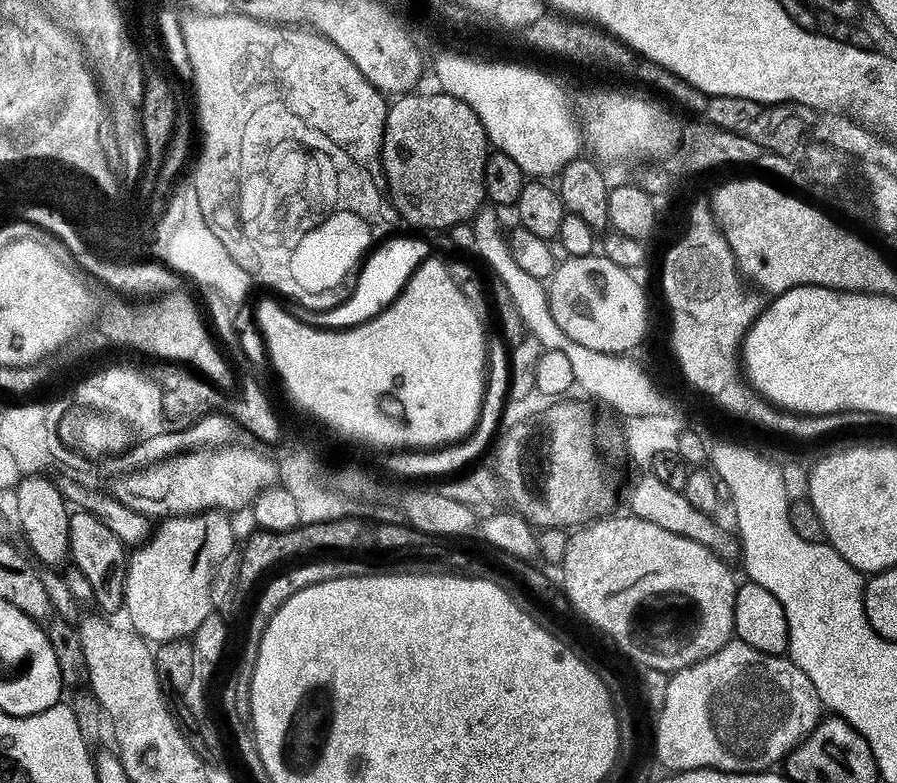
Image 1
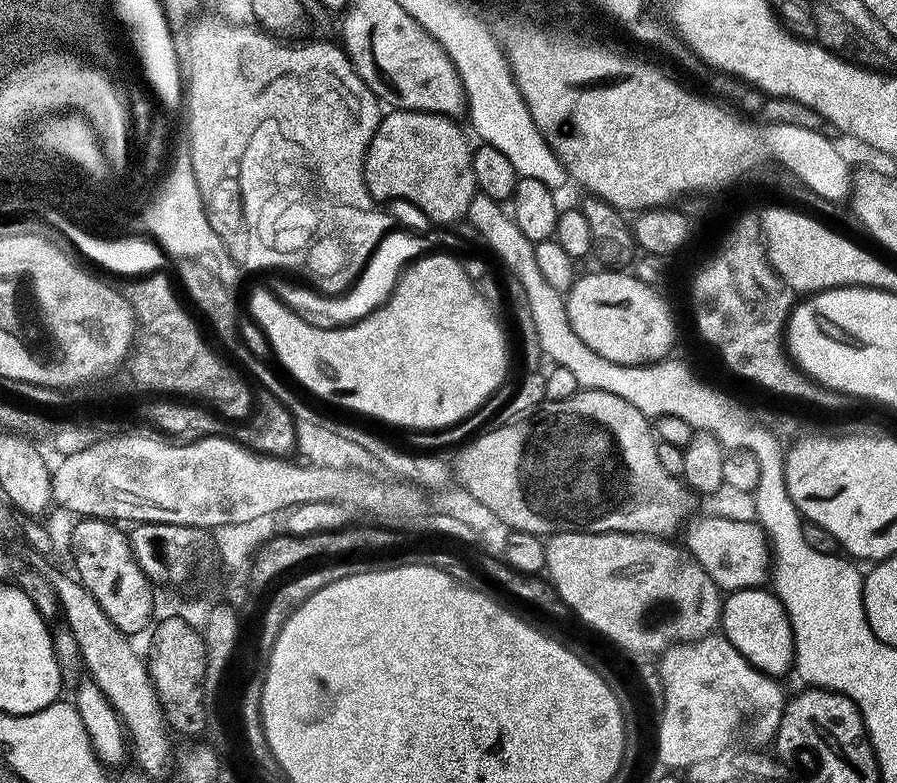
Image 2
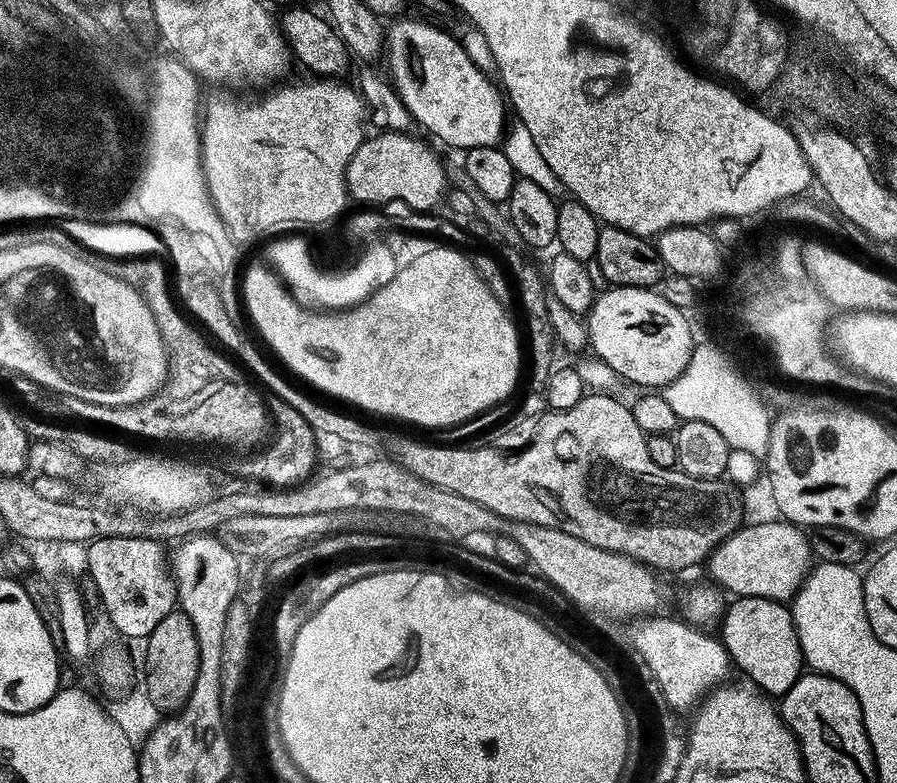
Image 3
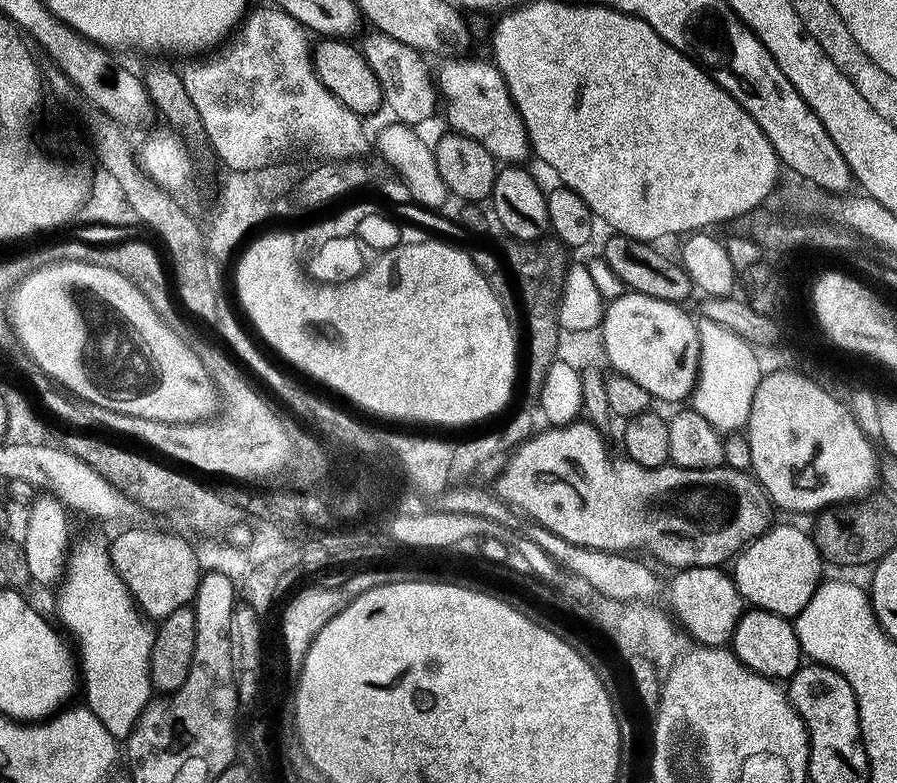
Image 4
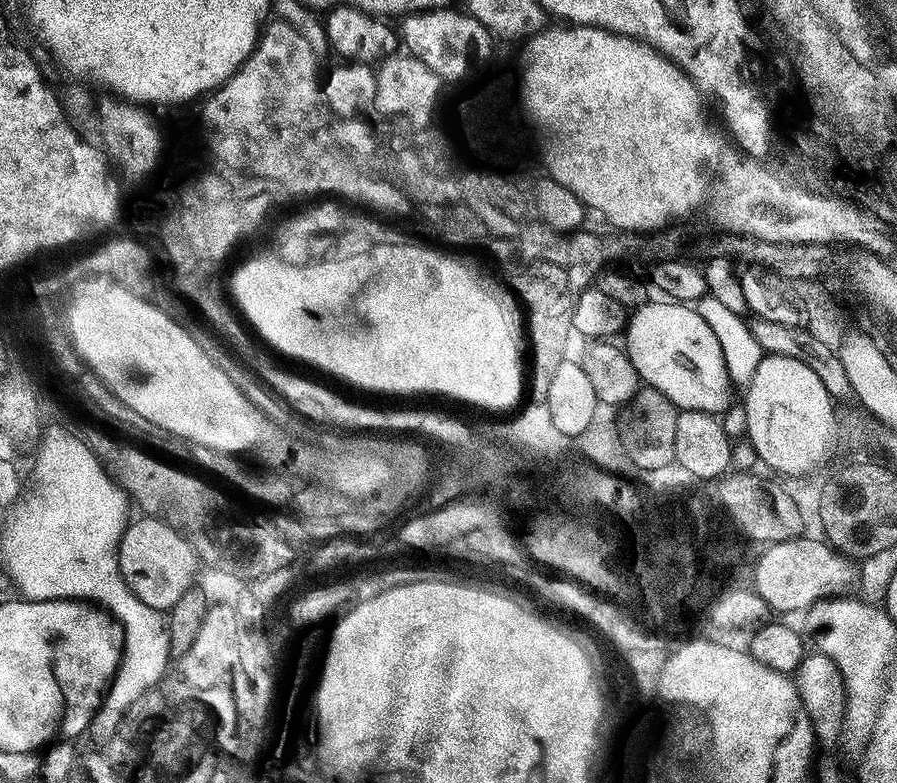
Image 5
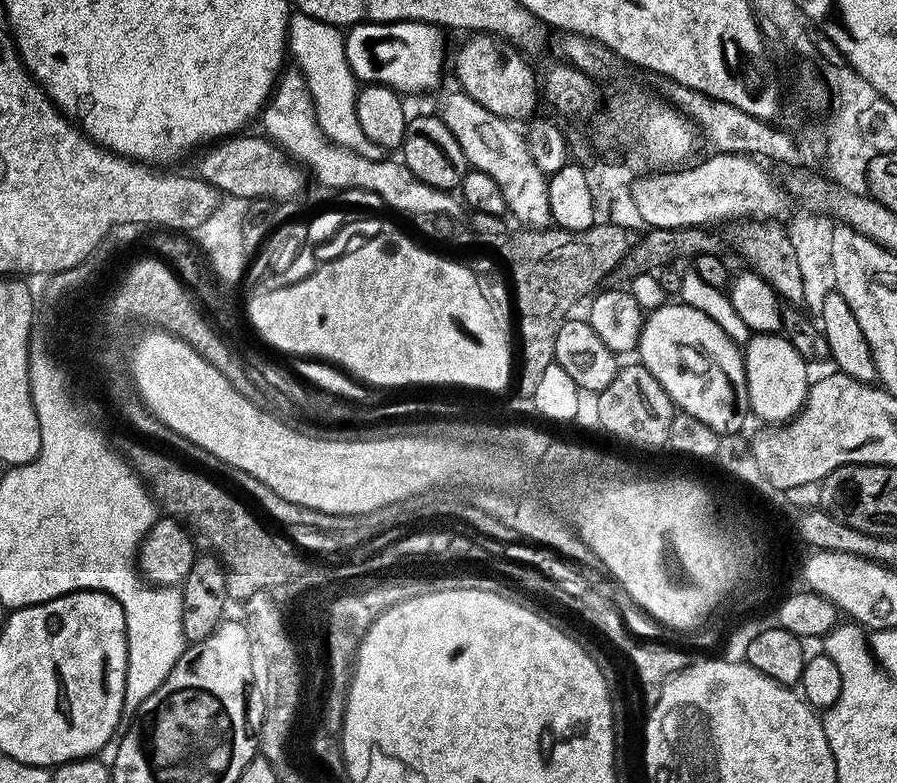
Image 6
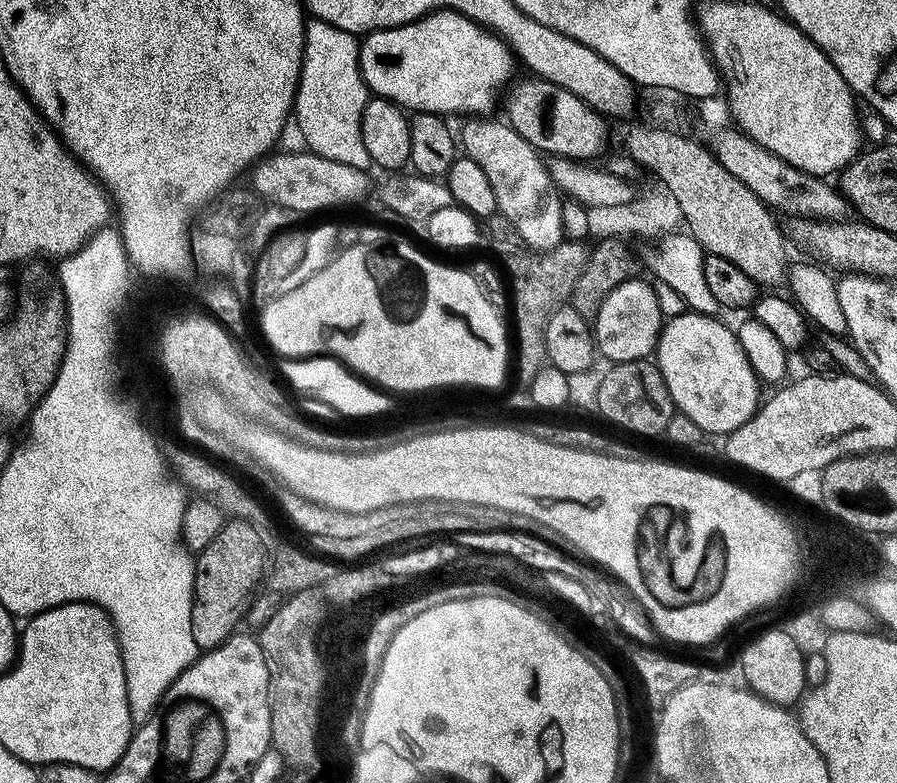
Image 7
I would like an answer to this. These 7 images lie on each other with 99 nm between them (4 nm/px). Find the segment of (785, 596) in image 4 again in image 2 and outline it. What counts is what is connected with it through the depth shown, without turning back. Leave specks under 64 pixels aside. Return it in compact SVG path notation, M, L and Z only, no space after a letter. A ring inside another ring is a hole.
M709 514L699 516L683 529L682 541L683 547L697 560L698 566L721 590L736 592L740 588L761 587L770 576L770 545L763 528L753 521L731 521L730 518Z

